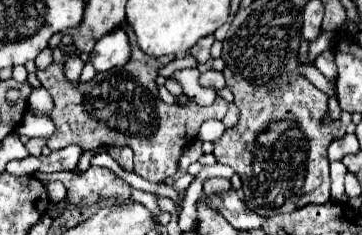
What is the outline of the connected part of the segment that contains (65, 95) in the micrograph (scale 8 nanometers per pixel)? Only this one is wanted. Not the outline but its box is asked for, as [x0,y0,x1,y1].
[37,33,227,183]

